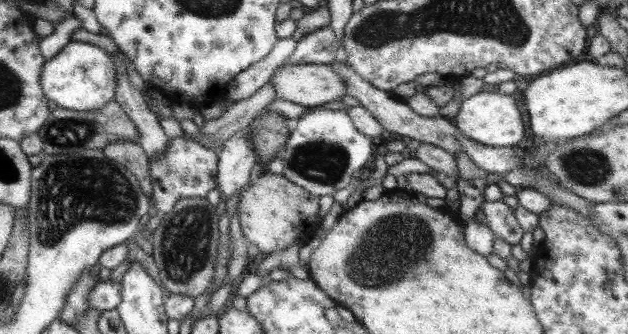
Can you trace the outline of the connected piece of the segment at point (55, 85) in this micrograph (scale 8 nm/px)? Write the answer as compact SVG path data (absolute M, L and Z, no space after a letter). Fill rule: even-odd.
M69 40L40 70L40 89L47 100L65 110L86 112L102 108L114 97L116 69L109 53L91 43Z

